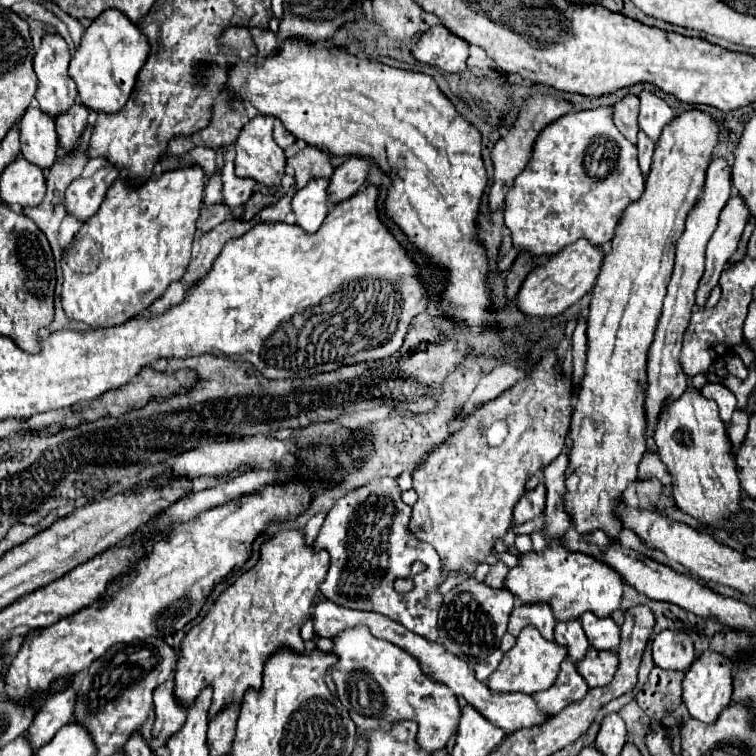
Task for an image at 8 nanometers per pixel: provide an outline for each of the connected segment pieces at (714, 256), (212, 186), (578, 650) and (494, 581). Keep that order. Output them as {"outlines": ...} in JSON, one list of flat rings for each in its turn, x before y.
{"outlines":[[[734,194,718,218,718,228,714,230,708,246,706,246,706,270,700,280,700,286,696,290,696,304,704,308,710,290,718,284,720,272,724,270,724,264,730,260,730,256,736,252,738,242,742,238,744,226,748,218,748,208,744,206,744,200]],[[216,174,214,178,210,178,210,182,208,182,208,186,206,186,206,206,210,208,212,204,218,204,218,202,222,202,222,194,220,194,220,190,222,190,222,184,220,184,220,174]],[[572,618,572,622,556,622,554,640,568,648,568,656,574,662,584,658,584,654,590,646,588,638,584,634,584,628,580,626,580,618]],[[496,562,490,568,490,572,488,572,488,576,486,576,484,582,488,582,488,586,492,586,492,588,502,588,504,586,504,578,508,576,508,570,510,568,504,562]]]}

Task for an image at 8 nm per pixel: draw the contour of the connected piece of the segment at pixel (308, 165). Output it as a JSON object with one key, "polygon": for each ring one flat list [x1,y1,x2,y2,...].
{"polygon":[[306,146,292,158,292,166,296,172,296,188,304,188,312,178,330,178,334,168,328,160,328,154]]}

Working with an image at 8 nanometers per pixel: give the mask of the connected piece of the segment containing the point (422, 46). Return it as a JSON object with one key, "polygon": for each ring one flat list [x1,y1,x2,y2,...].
{"polygon":[[436,24,412,44,412,56,424,64,432,64,442,72,464,72,470,44,452,34,446,26]]}

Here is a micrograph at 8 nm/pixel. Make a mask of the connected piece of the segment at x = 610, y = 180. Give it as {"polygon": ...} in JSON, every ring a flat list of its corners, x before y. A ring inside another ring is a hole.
{"polygon":[[598,106,590,110,580,110,580,112,568,112,556,122,550,122,536,138,534,148,532,148,532,158,528,166,518,174,514,180,514,186,510,188,504,204,506,212,506,226,512,232,514,246,520,250,530,252,532,256,542,256,542,254,558,254,562,248,570,246,578,238,588,238,594,246,602,246,608,240,612,240,618,218,622,210,640,198,644,194,644,174,638,166,638,150,636,144,626,140,620,130,616,130,612,122,612,106],[604,138,610,140,618,146,618,160,614,166,606,170,604,176,592,176,586,166,584,166,584,154,592,140]]}

